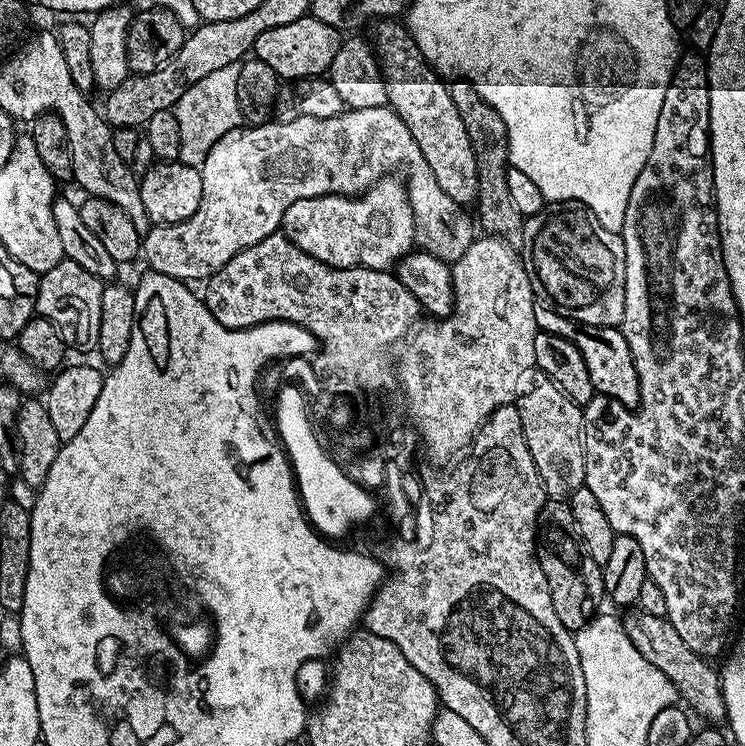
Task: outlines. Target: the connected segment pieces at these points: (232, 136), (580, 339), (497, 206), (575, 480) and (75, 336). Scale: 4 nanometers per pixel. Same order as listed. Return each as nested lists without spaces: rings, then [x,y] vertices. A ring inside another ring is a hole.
[[[385,106],[350,108],[339,112],[334,118],[306,118],[300,115],[294,118],[294,122],[239,126],[223,134],[210,146],[204,164],[199,167],[202,174],[202,202],[198,202],[198,210],[194,210],[186,222],[149,227],[142,236],[142,260],[148,263],[147,267],[151,271],[166,274],[175,280],[207,281],[209,276],[226,266],[234,254],[277,232],[283,225],[286,210],[294,206],[294,202],[315,196],[359,196],[383,176],[396,170],[399,164],[408,171],[406,187],[414,214],[416,244],[423,251],[434,254],[434,258],[449,262],[462,258],[474,239],[473,221],[468,221],[464,217],[465,209],[456,204],[450,194],[445,194],[438,182],[434,182],[434,174],[430,166],[426,166],[422,150],[418,150],[418,142],[414,142],[414,134],[406,130],[406,122],[402,122],[397,112]]]
[[[538,302],[534,306],[534,318],[539,331],[549,332],[555,336],[566,338],[582,354],[586,362],[586,370],[590,370],[590,382],[597,393],[609,396],[620,404],[625,404],[628,410],[635,409],[640,402],[640,387],[638,386],[638,370],[634,370],[634,358],[630,354],[630,346],[619,328],[599,328],[589,324],[579,324],[568,316],[562,315],[551,304]]]
[[[453,79],[449,85],[454,106],[465,123],[466,134],[469,135],[470,146],[475,154],[478,171],[478,194],[475,198],[478,206],[479,229],[483,233],[499,236],[510,247],[521,249],[524,245],[525,217],[515,209],[511,199],[510,190],[507,187],[506,174],[509,170],[509,135],[506,134],[506,126],[499,117],[498,112],[486,102],[468,80]]]
[[[547,378],[533,380],[529,392],[520,397],[518,407],[522,418],[522,434],[526,438],[530,458],[534,458],[534,466],[540,475],[540,485],[544,487],[545,497],[571,498],[574,490],[584,487],[586,474],[583,407],[570,402],[570,398],[566,398],[566,394],[562,394],[562,390],[558,390],[558,386],[554,386]]]
[[[60,260],[49,272],[40,276],[40,285],[36,295],[36,311],[50,314],[53,324],[60,330],[69,345],[95,349],[98,342],[98,322],[102,314],[102,290],[104,284],[90,270],[82,270],[78,262]],[[52,312],[52,313],[48,313]]]

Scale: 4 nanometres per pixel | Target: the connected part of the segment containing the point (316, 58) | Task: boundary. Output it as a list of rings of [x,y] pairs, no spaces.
[[[311,14],[298,18],[298,22],[290,22],[287,26],[274,26],[274,30],[266,30],[266,34],[258,34],[258,42],[254,49],[255,59],[266,62],[270,70],[284,82],[305,80],[308,76],[323,76],[334,62],[334,54],[338,54],[342,36],[337,29],[326,22],[315,20]]]

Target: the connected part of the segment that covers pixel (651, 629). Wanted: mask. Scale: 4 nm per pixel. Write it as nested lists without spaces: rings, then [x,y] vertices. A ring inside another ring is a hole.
[[[639,610],[632,611],[624,620],[624,628],[622,624],[622,632],[630,638],[634,650],[638,650],[638,654],[642,654],[642,658],[646,658],[650,666],[658,666],[658,670],[662,670],[666,678],[670,678],[670,682],[676,688],[677,697],[693,713],[696,711],[709,725],[723,725],[728,719],[728,711],[726,698],[722,694],[719,671],[715,667],[712,669],[708,665],[711,663],[705,657],[694,654],[694,650],[690,650],[690,646],[686,646],[682,638],[678,638],[678,630],[674,630],[667,616],[655,616]]]

